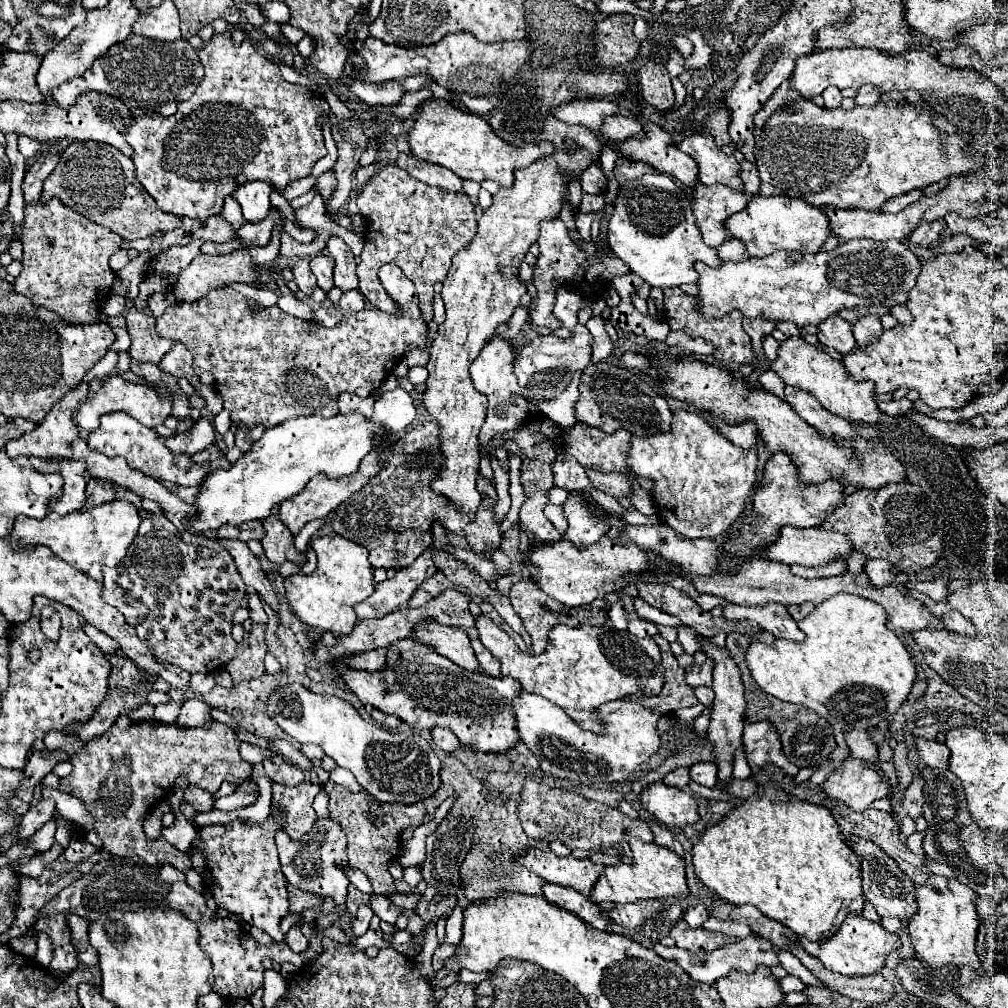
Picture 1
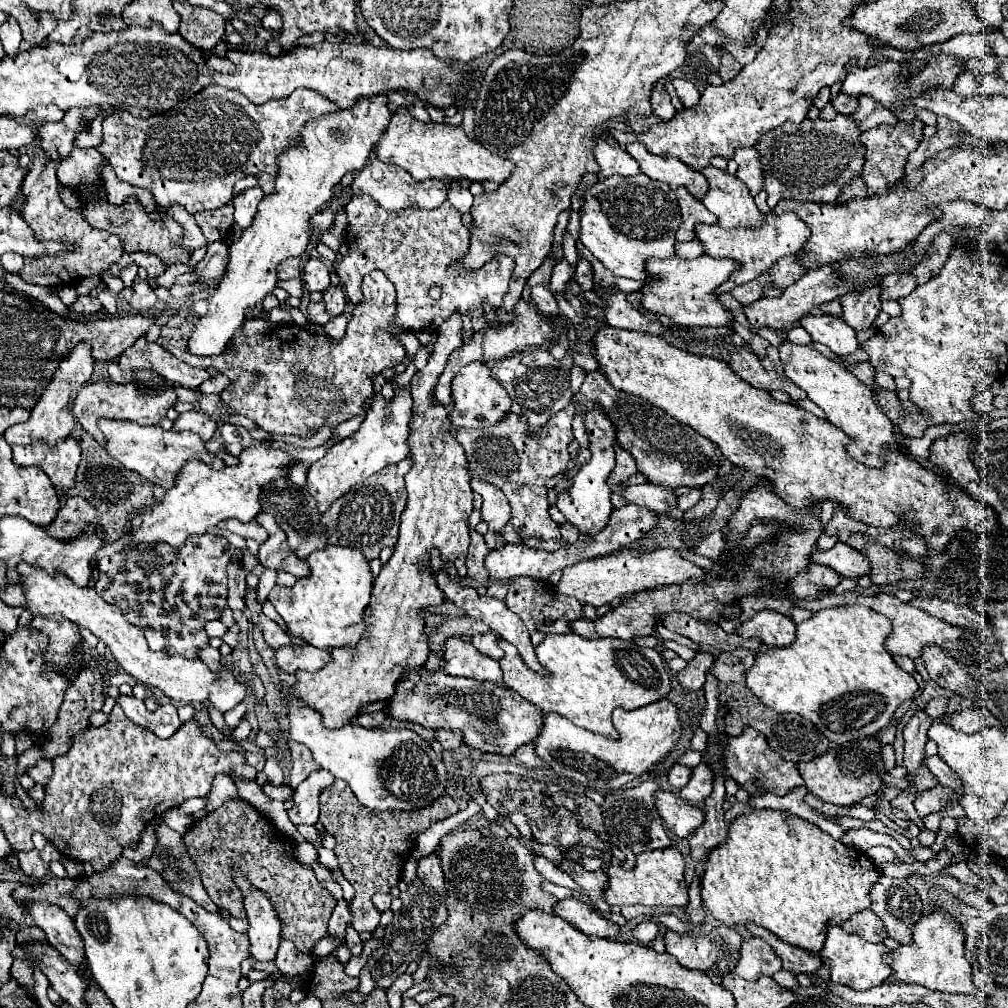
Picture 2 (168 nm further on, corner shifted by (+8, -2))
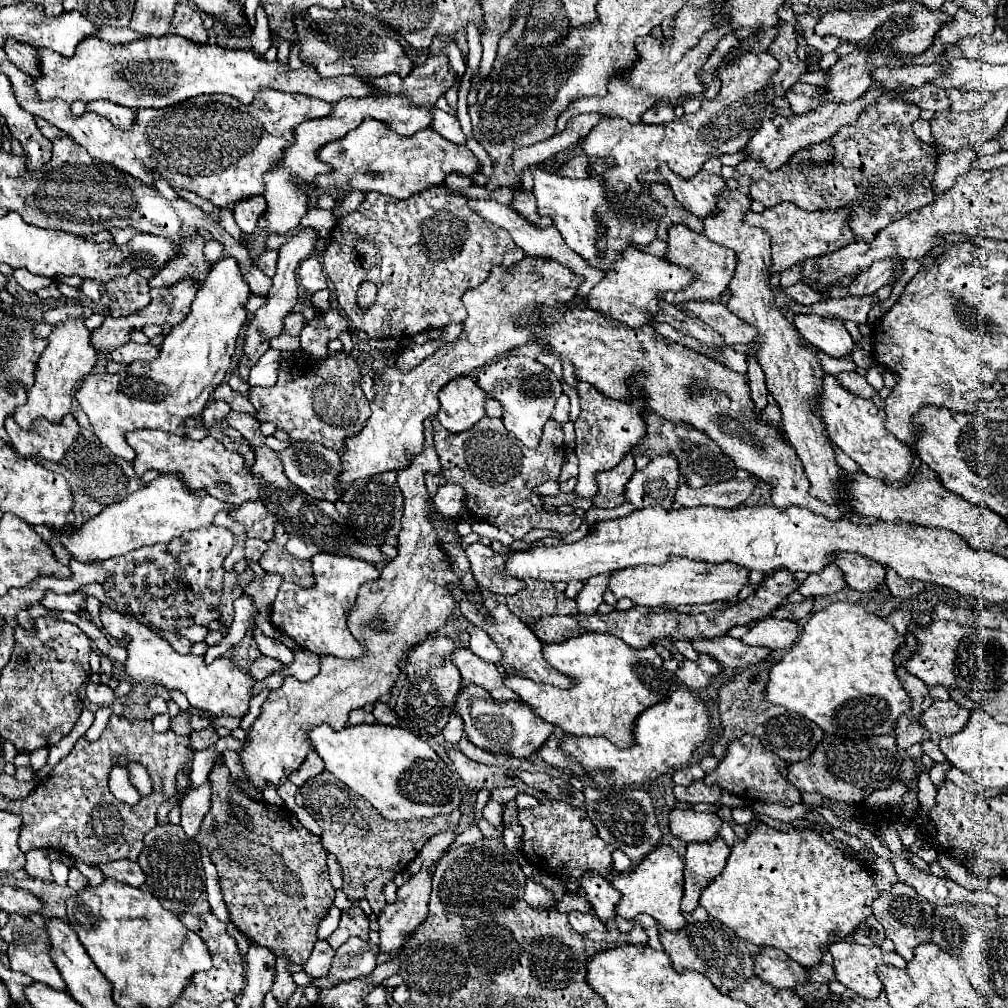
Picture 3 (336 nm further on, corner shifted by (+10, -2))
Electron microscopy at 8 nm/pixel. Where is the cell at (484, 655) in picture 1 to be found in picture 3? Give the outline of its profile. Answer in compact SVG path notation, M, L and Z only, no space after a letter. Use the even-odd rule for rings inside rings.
M469 626L467 632L469 632L469 648L475 656L479 656L487 662L493 662L493 664L501 662L503 656L501 656L501 650L497 648L493 638L489 638L483 630L479 630L475 626Z

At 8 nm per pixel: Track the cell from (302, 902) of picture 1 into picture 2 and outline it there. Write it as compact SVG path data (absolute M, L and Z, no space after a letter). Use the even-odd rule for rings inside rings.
M233 798L215 812L209 812L205 818L195 820L183 840L201 872L207 894L219 908L229 910L235 918L245 918L243 896L231 876L231 870L239 868L243 876L257 886L257 890L263 890L275 906L281 920L281 936L291 940L303 954L311 956L315 944L327 932L327 922L337 900L317 880L313 868L297 862L293 838L273 826L271 820L259 814L249 802Z

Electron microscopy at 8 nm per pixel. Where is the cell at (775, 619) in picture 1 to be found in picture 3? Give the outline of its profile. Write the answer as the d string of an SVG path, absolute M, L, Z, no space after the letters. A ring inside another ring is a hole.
M767 616L757 620L741 640L745 644L767 646L771 650L787 650L793 646L797 634L799 634L799 626L795 622Z

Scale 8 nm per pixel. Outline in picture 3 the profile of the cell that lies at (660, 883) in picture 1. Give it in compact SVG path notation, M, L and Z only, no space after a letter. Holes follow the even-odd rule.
M657 846L651 854L643 858L639 870L629 874L619 874L613 878L613 886L623 894L617 904L617 914L623 920L631 920L641 912L653 916L665 930L681 930L685 926L685 918L681 912L683 898L683 860L671 846Z

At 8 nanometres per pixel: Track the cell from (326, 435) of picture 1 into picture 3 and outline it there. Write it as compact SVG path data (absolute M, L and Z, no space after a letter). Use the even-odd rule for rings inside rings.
M165 474L157 476L151 484L133 492L119 504L107 506L101 514L97 514L93 520L87 520L81 528L73 528L71 536L61 536L61 542L79 562L107 560L129 554L141 546L171 542L185 530L211 526L219 510L231 512L235 506L225 500L213 500L213 496L199 496L179 478L179 474Z

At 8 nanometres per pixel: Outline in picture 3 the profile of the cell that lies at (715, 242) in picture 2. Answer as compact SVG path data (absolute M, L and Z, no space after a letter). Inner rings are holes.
M675 224L673 228L669 228L669 252L665 258L669 258L673 264L685 266L697 274L697 284L689 286L689 290L683 290L681 294L665 294L665 300L675 306L689 302L689 300L715 300L717 296L721 296L727 290L727 286L735 274L735 266L737 266L735 250L725 248L717 242L711 242L705 234L697 234L693 230L689 230L689 226L685 226L685 224Z

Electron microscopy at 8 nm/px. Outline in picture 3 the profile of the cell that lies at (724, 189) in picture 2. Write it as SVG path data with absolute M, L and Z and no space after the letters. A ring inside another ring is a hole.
M723 190L721 196L717 196L717 212L709 214L705 224L705 234L723 246L729 246L737 252L737 276L733 276L731 282L731 300L729 308L739 316L745 318L751 326L757 326L757 332L761 338L757 338L757 344L761 344L759 362L765 372L765 380L769 386L769 392L775 396L777 404L781 406L781 426L793 444L797 456L801 458L805 472L811 482L811 494L833 504L843 502L843 490L841 484L841 468L835 462L835 454L829 446L825 426L821 424L821 418L813 412L811 400L821 394L821 378L823 368L817 360L817 356L803 348L799 342L803 342L801 334L797 334L795 326L785 318L785 314L775 304L775 288L771 286L769 278L771 274L771 238L765 230L749 226L745 222L745 214L751 210L749 196L737 192L737 190Z

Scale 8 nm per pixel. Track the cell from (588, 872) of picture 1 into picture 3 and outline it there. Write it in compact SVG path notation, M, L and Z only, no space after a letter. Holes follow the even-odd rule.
M585 872L581 876L581 886L587 894L587 900L593 904L597 916L603 922L615 918L615 904L617 904L617 898L621 898L621 894L613 888L609 880L605 880L597 872Z

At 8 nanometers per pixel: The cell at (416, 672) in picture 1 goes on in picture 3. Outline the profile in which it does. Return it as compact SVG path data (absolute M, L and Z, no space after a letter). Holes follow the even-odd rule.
M463 684L457 692L453 712L459 714L465 722L465 734L469 742L475 746L493 752L493 754L509 754L515 758L531 756L545 740L553 734L553 726L539 718L525 702L521 700L507 700L497 702L491 698L487 690L477 684Z

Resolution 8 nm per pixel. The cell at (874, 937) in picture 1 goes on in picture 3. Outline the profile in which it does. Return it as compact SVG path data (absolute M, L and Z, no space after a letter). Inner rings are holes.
M833 942L829 946L833 954L835 976L841 984L851 988L863 998L877 998L883 990L883 982L877 976L879 964L903 966L905 960L895 952L885 952L879 946L861 946L853 942Z

